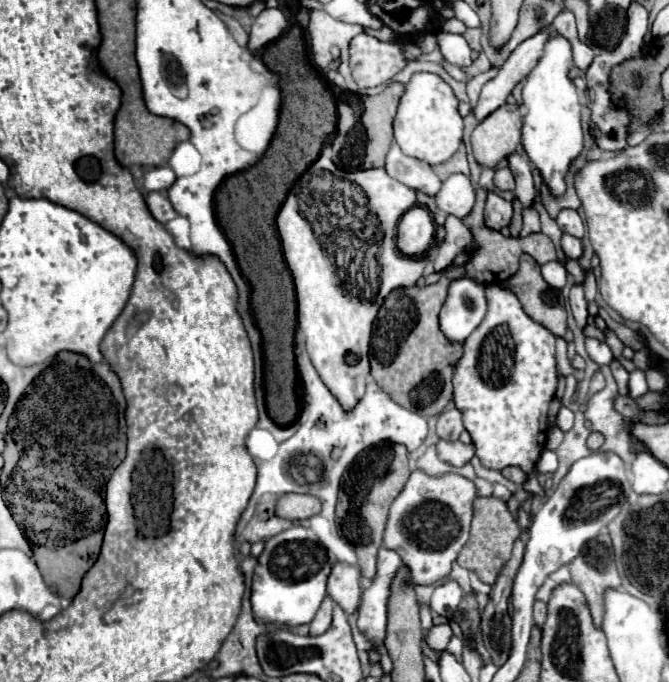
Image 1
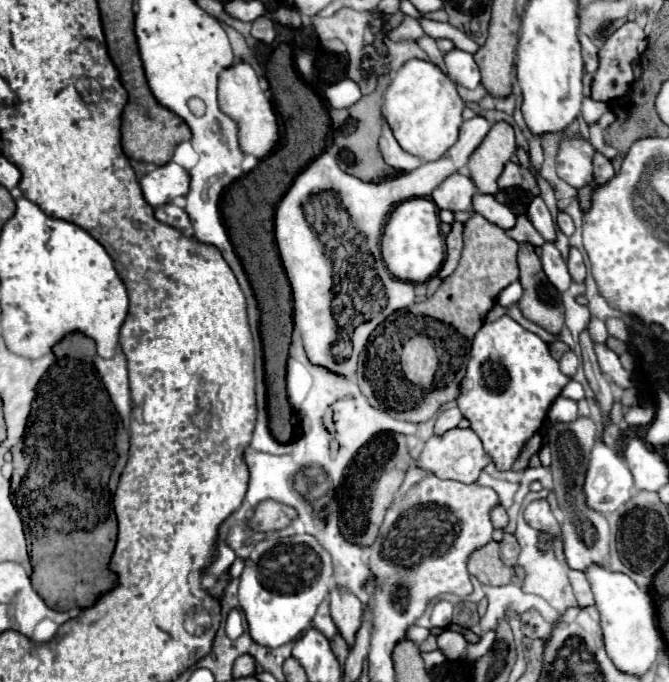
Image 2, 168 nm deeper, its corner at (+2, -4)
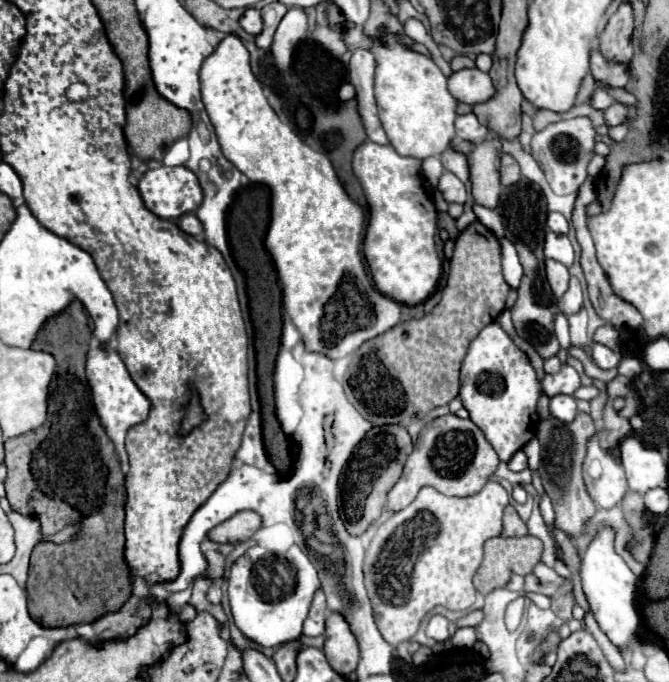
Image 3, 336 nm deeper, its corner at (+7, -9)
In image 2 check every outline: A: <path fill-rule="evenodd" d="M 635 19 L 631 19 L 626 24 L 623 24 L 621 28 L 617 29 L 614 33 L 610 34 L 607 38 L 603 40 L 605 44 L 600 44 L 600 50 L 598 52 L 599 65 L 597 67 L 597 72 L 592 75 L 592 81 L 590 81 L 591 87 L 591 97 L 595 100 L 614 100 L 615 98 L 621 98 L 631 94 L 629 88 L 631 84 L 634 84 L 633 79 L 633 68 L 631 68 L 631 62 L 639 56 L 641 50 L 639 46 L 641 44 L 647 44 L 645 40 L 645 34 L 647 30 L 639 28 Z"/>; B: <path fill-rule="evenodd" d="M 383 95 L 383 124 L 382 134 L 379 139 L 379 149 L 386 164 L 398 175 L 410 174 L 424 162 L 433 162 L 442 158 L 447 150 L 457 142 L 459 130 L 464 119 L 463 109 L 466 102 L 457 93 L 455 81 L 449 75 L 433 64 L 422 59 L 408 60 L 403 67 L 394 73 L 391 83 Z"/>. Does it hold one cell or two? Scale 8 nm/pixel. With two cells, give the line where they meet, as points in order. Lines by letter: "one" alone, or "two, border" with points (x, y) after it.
A: one
B: two, border (385, 121), (398, 145), (404, 151), (415, 155), (423, 162)

